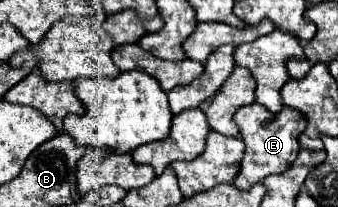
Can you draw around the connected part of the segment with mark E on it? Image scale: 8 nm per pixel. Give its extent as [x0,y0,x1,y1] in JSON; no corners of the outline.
[234,102,306,190]

